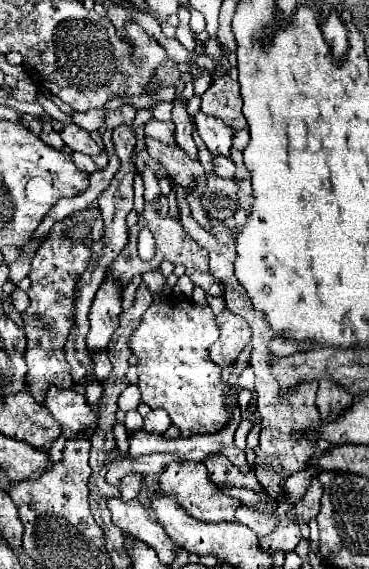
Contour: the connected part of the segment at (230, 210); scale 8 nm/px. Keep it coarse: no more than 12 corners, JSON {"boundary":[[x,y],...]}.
{"boundary":[[198,138],[198,162],[206,170],[202,204],[224,222],[240,206],[238,184],[212,172],[212,154]]}

